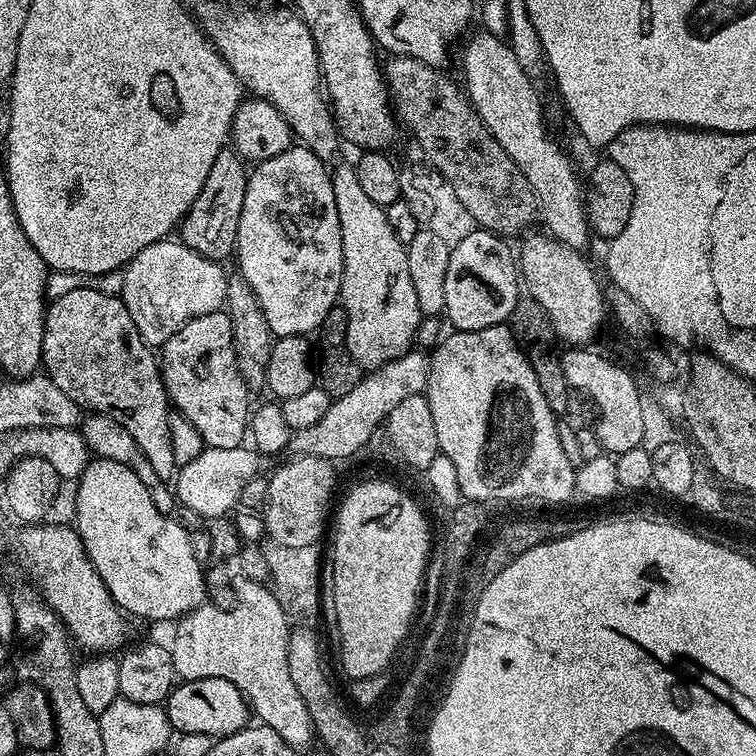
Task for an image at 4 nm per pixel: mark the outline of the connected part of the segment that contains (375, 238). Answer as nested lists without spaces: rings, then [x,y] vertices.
[[[351,163],[339,164],[335,165],[337,168],[333,167],[331,169],[330,175],[332,177],[332,185],[334,186],[334,206],[338,206],[338,226],[342,226],[342,286],[340,287],[339,303],[344,310],[342,321],[342,327],[344,327],[343,347],[350,354],[353,364],[360,365],[361,369],[371,370],[373,368],[380,368],[386,362],[398,358],[413,347],[416,331],[422,319],[422,313],[418,306],[418,298],[414,295],[414,282],[410,279],[410,262],[408,261],[407,247],[402,242],[398,242],[397,236],[394,235],[394,230],[390,230],[390,222],[386,218],[384,208],[378,206],[378,202],[374,202],[364,193],[363,187],[358,183],[358,174],[355,167]]]

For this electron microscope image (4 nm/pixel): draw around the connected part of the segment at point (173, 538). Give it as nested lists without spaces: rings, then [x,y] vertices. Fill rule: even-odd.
[[[97,458],[89,459],[86,470],[75,481],[76,521],[74,527],[84,543],[86,554],[98,570],[106,590],[121,612],[129,617],[141,616],[147,622],[157,620],[177,621],[181,616],[200,608],[205,603],[205,569],[192,549],[188,532],[171,515],[162,513],[150,500],[151,492],[142,486],[134,469],[122,462]]]

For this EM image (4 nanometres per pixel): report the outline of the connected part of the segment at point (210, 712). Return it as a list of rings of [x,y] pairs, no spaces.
[[[200,677],[177,683],[167,698],[166,711],[170,726],[177,733],[210,734],[219,738],[234,734],[250,723],[250,709],[243,694],[226,678]]]

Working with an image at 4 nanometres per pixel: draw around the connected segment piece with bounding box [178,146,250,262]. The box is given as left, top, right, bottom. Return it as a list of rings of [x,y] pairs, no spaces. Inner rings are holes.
[[[226,146],[221,150],[218,158],[214,158],[214,166],[210,166],[210,174],[206,174],[206,182],[202,182],[202,190],[198,190],[198,198],[194,198],[190,210],[178,225],[182,243],[217,262],[224,262],[227,256],[229,259],[235,253],[238,218],[242,218],[242,202],[246,202],[249,175],[246,162],[235,148]]]

